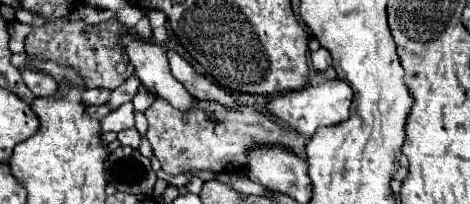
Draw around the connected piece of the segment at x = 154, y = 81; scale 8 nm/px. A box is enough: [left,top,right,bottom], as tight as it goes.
[123,36,195,112]

